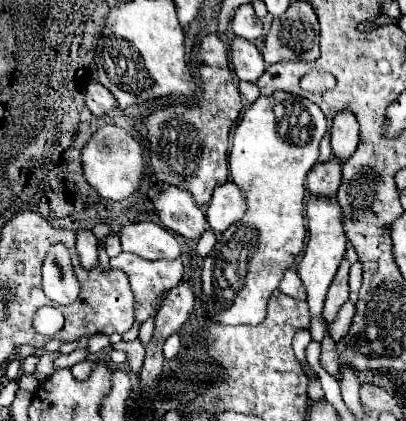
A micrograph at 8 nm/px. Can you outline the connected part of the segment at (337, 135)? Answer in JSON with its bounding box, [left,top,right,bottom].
[332,110,358,162]

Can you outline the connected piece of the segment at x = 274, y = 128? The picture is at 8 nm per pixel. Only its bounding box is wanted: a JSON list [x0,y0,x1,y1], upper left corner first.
[202,92,328,326]

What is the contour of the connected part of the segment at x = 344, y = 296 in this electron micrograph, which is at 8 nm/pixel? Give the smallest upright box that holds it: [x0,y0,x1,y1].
[322,260,350,324]

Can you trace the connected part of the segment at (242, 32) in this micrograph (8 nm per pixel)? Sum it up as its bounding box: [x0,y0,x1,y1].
[232,4,262,42]

